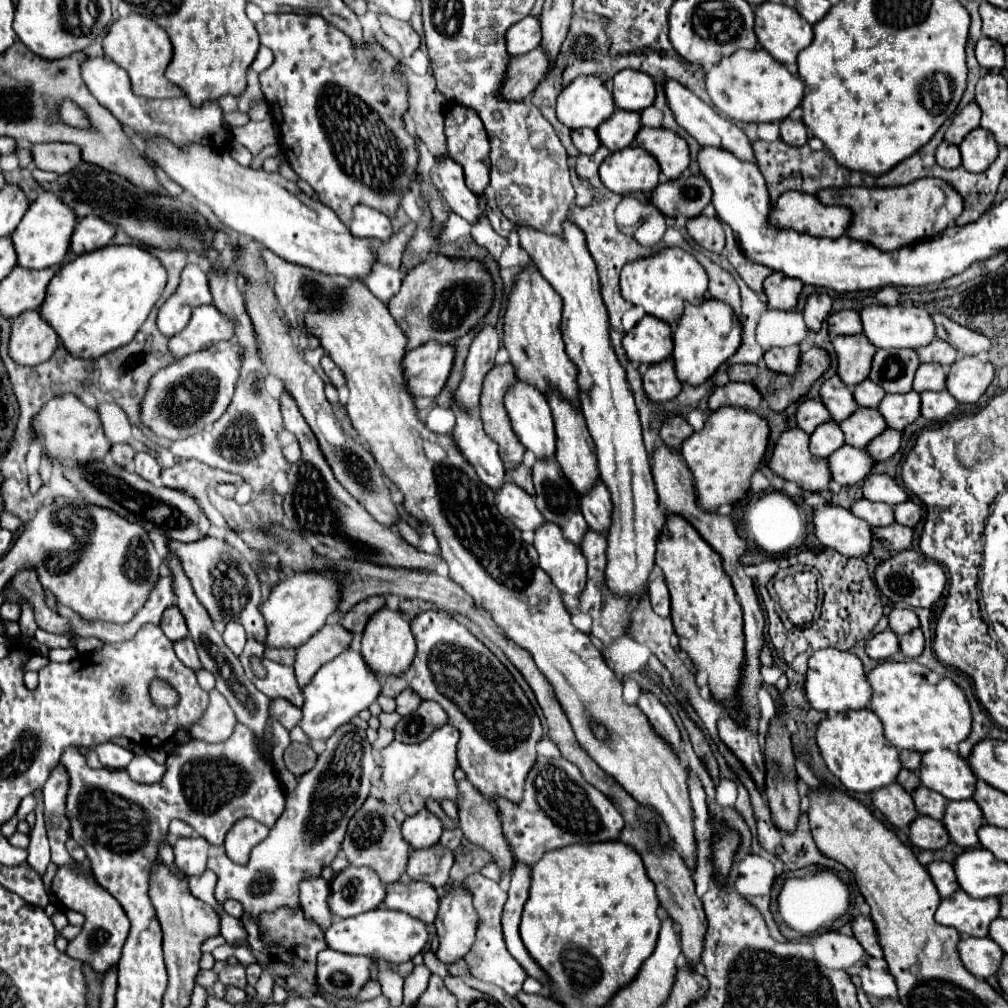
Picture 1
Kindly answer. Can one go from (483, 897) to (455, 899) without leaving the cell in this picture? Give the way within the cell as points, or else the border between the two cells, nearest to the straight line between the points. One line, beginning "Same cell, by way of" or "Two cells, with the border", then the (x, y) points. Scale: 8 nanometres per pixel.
Two cells, with the border (463, 883), (464, 888), (472, 895), (473, 907), (478, 915), (475, 942), (470, 952), (464, 956), (464, 959)

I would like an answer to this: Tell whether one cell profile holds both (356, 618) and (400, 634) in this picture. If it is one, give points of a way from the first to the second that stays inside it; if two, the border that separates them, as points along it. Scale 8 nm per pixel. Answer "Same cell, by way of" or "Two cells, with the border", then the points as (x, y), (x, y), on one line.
Two cells, with the border (359, 638), (363, 635), (368, 620), (376, 612), (387, 607)

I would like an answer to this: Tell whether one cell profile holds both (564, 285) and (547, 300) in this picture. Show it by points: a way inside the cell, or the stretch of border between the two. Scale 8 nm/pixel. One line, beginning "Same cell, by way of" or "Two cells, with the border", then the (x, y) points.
Two cells, with the border (531, 263), (536, 265), (538, 272), (550, 283), (550, 286), (554, 288), (562, 299), (561, 327), (563, 339), (566, 343), (566, 352)

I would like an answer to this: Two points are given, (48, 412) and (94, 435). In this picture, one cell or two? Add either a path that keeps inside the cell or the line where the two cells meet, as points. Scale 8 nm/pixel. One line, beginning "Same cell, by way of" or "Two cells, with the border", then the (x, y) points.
Same cell, by way of (94, 442)

